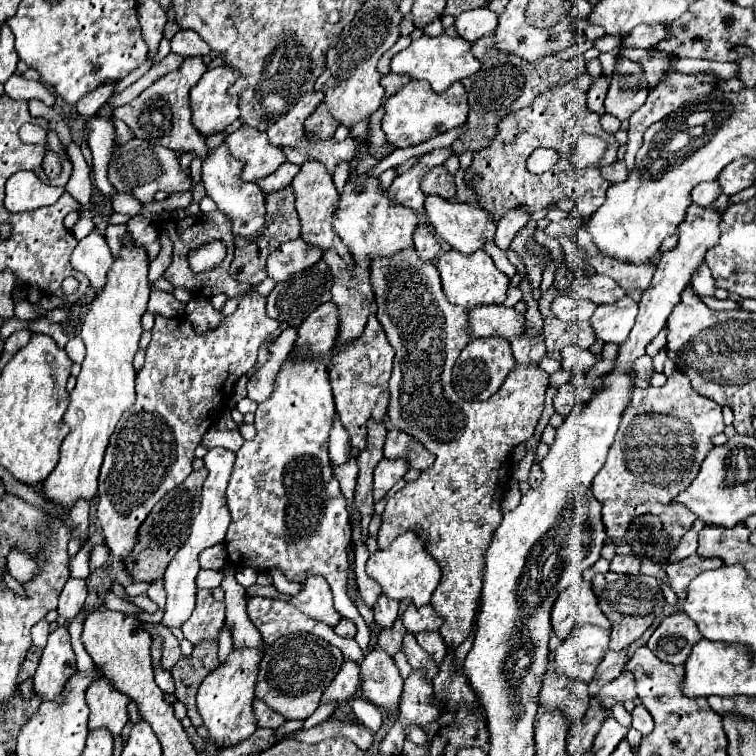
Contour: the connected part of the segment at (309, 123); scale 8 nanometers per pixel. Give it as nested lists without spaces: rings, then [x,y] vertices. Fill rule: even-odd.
[[[322,102],[322,104],[310,114],[310,118],[306,118],[304,128],[306,128],[308,134],[314,134],[314,136],[318,136],[318,138],[330,138],[330,136],[334,136],[336,128],[338,128],[338,122],[330,116],[326,104]]]

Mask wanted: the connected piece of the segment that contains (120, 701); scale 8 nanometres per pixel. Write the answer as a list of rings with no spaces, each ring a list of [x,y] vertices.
[[[106,676],[90,684],[90,688],[86,690],[86,702],[90,706],[90,730],[106,726],[114,736],[122,732],[128,722],[126,708],[130,698],[126,698],[124,692],[116,690]]]

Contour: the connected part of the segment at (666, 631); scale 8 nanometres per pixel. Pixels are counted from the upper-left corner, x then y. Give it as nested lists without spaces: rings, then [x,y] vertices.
[[[674,612],[662,620],[646,646],[664,662],[684,664],[700,638],[702,634],[694,620],[684,612]]]

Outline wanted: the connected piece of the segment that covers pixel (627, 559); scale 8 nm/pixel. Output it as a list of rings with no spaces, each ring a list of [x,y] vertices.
[[[614,556],[610,562],[610,570],[618,574],[638,574],[640,572],[640,562],[634,556]]]

